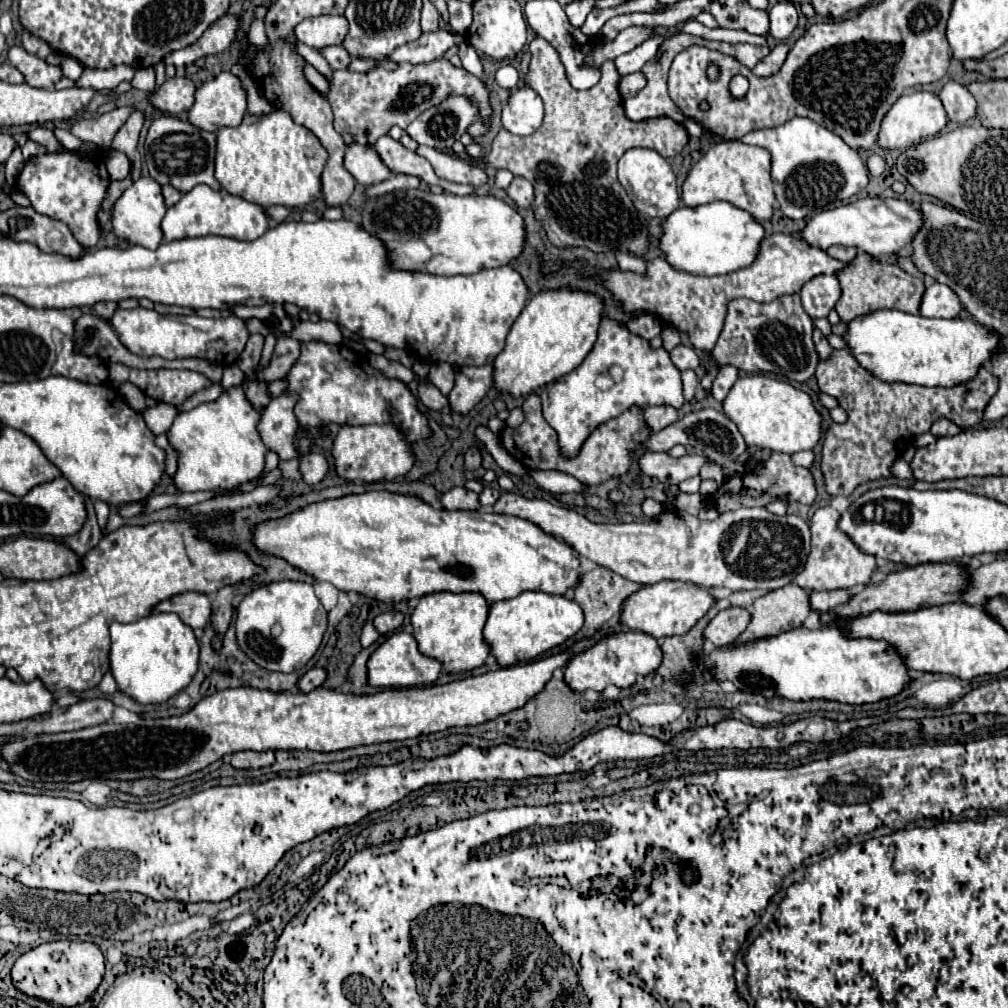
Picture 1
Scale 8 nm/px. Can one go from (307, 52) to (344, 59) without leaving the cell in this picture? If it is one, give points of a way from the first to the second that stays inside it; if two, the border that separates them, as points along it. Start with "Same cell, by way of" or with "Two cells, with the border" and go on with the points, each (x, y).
Two cells, with the border (321, 50), (321, 54), (326, 58), (326, 61), (328, 61), (329, 66), (332, 67), (333, 70)

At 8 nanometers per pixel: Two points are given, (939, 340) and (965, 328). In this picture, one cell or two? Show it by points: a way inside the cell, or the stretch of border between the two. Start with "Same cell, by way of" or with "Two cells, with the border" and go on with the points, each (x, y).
Same cell, by way of (950, 333)

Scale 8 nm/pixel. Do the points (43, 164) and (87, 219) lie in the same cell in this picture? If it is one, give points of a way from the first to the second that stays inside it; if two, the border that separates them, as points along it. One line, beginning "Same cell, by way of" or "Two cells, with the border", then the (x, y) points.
Same cell, by way of (58, 206), (73, 223)

